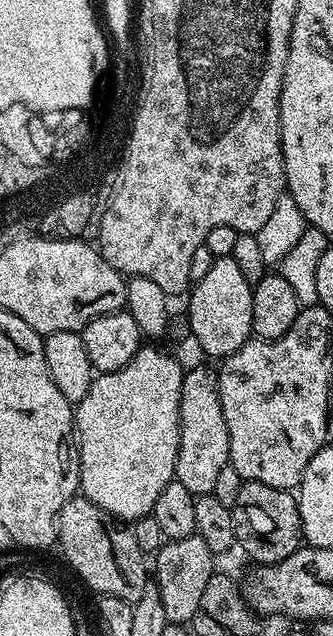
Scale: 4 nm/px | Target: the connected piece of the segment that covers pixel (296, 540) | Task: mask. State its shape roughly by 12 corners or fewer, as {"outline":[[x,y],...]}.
{"outline":[[242,481],[237,542],[257,564],[303,542],[296,497]]}

